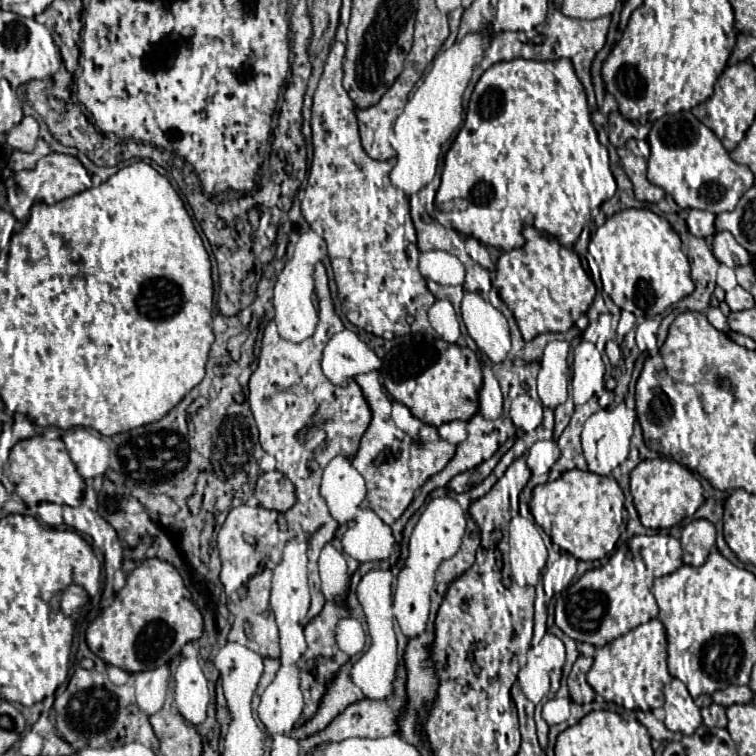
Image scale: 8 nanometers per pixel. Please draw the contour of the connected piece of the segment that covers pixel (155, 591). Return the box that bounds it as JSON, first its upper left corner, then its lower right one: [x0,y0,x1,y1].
[87,559,203,673]

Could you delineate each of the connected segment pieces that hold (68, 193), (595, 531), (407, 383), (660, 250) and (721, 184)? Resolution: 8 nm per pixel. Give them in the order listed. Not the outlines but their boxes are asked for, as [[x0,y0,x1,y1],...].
[[9,153,91,223],[529,469,625,561],[383,335,483,425],[589,209,695,319],[647,111,753,213]]

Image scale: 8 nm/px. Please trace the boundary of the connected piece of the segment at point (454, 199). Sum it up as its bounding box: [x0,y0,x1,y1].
[435,59,617,251]

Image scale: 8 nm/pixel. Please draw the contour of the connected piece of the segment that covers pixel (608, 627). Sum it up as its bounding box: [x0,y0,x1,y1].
[555,534,683,647]

